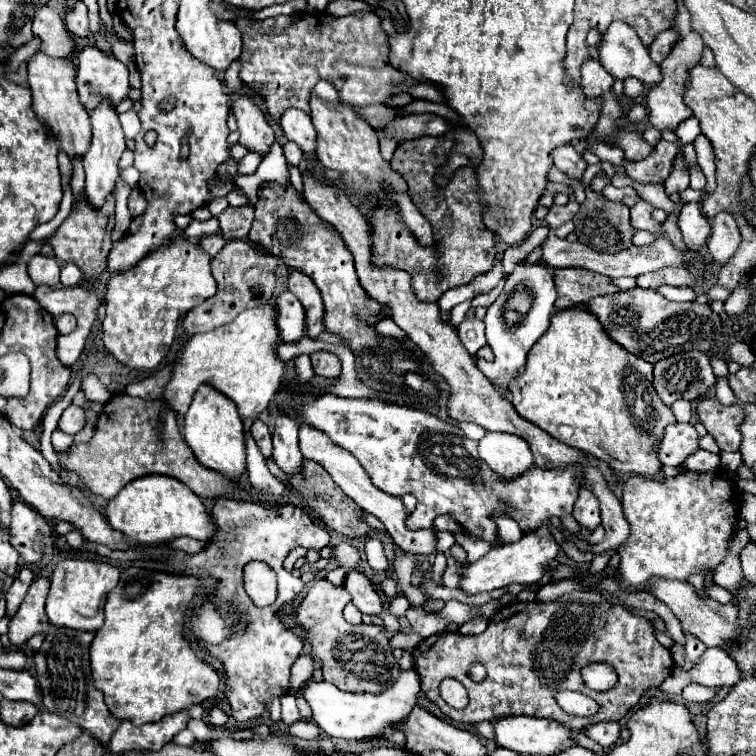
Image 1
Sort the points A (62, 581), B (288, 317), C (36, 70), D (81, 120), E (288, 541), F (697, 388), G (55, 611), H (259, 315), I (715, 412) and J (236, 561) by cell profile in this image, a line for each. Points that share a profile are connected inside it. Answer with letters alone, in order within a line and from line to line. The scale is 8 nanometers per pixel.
A G
B
C D
E J
F
H
I

